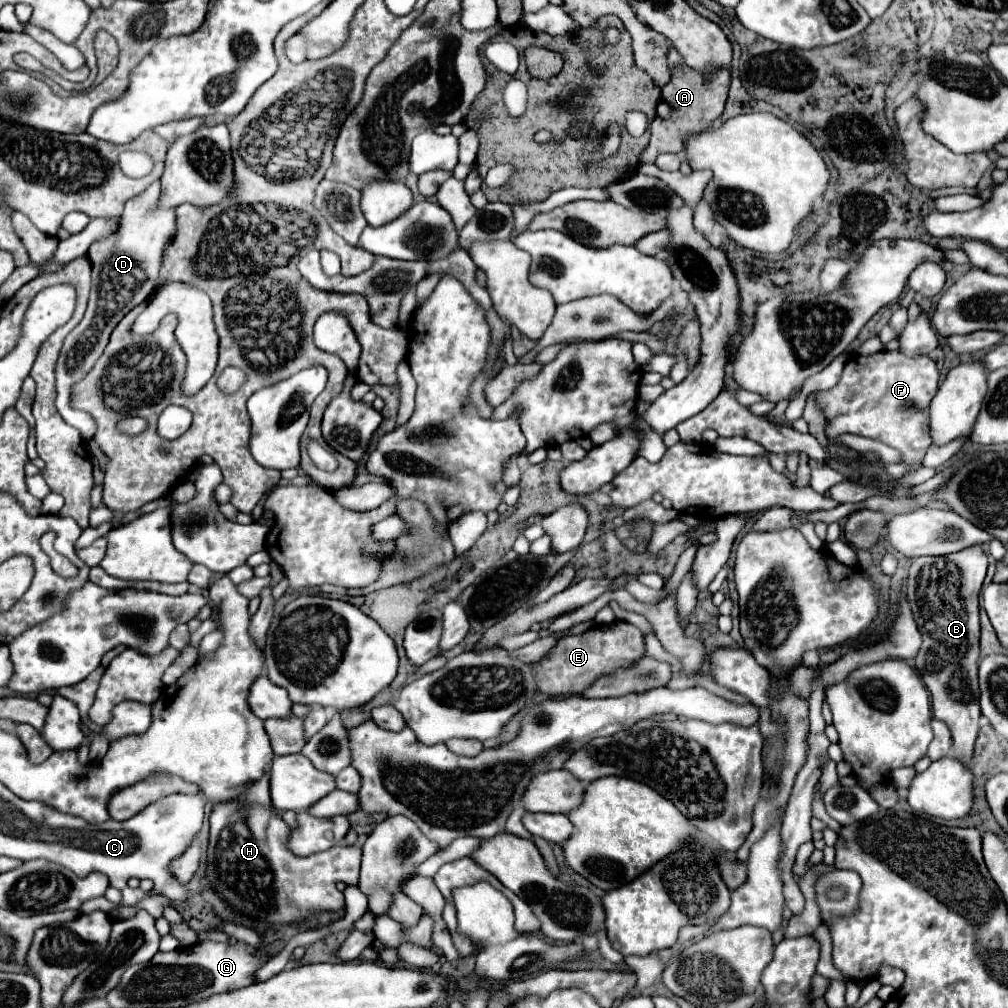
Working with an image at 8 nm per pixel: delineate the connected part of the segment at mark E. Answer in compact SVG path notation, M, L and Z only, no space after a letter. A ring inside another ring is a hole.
M617 621L617 635L613 629L589 629L583 635L561 637L555 643L555 647L549 649L549 653L541 661L535 661L531 667L541 693L569 695L569 693L583 693L601 675L615 673L619 667L629 667L643 655L645 655L643 633L627 621Z

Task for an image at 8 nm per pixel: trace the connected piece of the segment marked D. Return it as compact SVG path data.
M147 189L143 195L135 199L137 201L133 201L133 209L129 203L129 209L123 215L121 227L109 237L95 241L89 247L89 253L93 253L89 255L91 267L93 267L93 275L91 275L93 285L91 285L89 305L87 305L83 321L67 335L61 357L57 361L57 409L61 417L71 423L71 426L76 427L82 438L87 441L94 437L96 424L93 417L89 417L89 413L73 409L71 405L73 385L81 381L85 373L89 373L89 369L93 369L105 345L109 343L109 335L117 327L117 323L135 305L147 301L155 293L165 249L173 241L175 231L177 231L175 209L159 209L159 207L155 209L157 193L153 195L151 189Z

